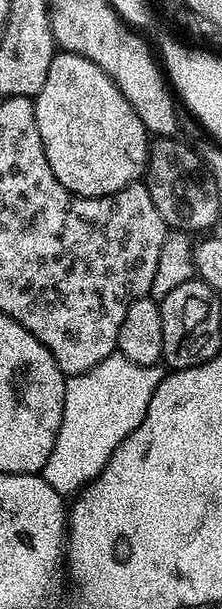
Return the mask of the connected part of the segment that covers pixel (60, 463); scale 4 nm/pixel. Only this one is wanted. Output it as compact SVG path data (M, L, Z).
M120 353L108 355L103 361L99 361L99 365L95 365L91 369L87 369L83 373L79 373L73 378L68 380L65 389L65 400L63 401L63 421L59 433L55 437L55 445L51 449L51 457L47 457L44 467L41 468L39 474L45 478L47 485L51 485L51 489L56 491L68 493L68 496L76 496L82 487L86 487L92 481L95 475L101 471L101 468L107 465L109 460L109 452L117 448L117 444L121 443L127 435L130 435L134 427L141 423L141 418L147 413L147 405L149 404L149 397L155 393L157 388L157 380L159 378L158 365L135 365L135 361L127 361L127 357L123 357Z

